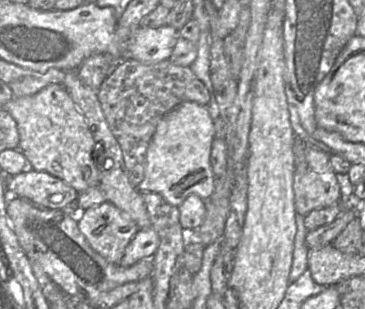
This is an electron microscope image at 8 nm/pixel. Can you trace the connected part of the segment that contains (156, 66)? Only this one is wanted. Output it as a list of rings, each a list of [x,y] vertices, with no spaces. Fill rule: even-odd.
[[[124,58],[114,64],[97,94],[108,126],[121,147],[129,180],[136,188],[144,179],[148,146],[160,120],[182,102],[207,106],[210,100],[208,89],[191,68],[177,66],[170,59],[144,63]]]

